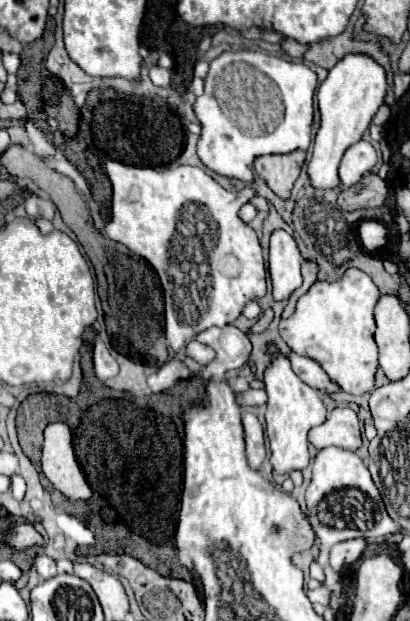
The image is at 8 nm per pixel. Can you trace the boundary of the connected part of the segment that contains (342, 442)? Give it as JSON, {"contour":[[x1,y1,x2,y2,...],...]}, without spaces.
{"contour":[[338,406,328,414,328,420,324,424,310,430,308,438,316,450,338,446,338,448,354,452,362,446,362,432,360,432,358,416,352,408]]}

